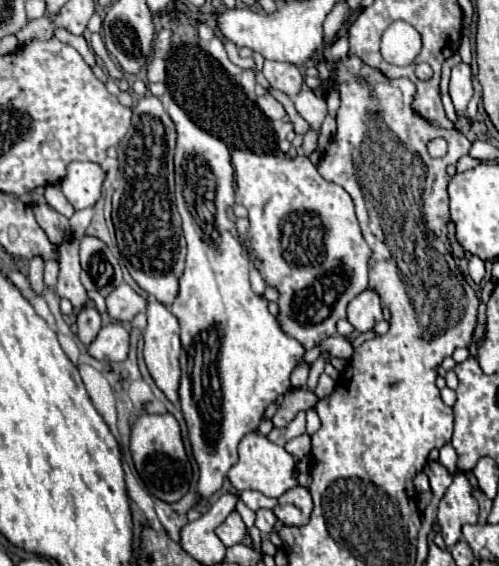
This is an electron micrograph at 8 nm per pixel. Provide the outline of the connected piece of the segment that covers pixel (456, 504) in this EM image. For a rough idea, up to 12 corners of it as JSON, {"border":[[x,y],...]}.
{"border":[[462,472],[440,500],[440,534],[448,548],[464,524],[478,522],[478,502]]}

